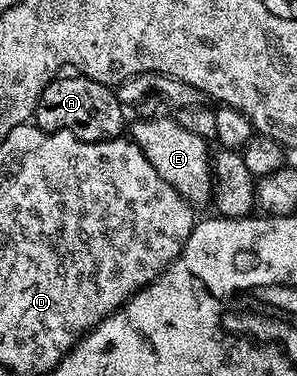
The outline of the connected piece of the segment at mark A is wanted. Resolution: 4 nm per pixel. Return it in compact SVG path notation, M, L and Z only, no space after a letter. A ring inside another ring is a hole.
M59 75L48 83L48 87L44 87L38 100L38 110L33 116L38 128L45 133L71 133L81 141L113 141L121 138L127 121L122 114L124 106L118 101L117 92L91 77L66 76Z

